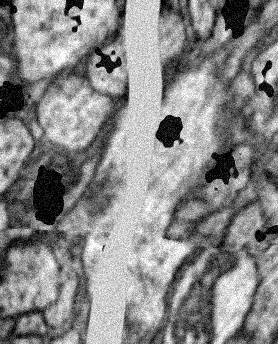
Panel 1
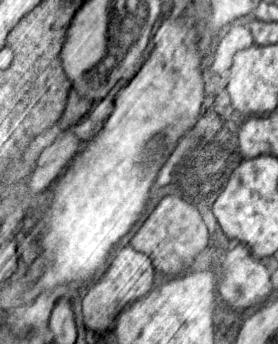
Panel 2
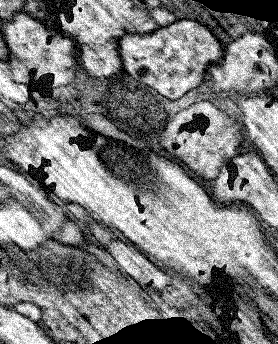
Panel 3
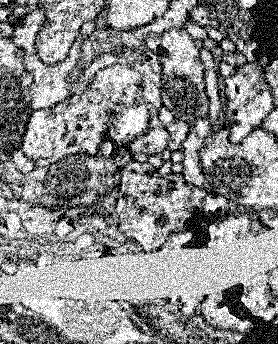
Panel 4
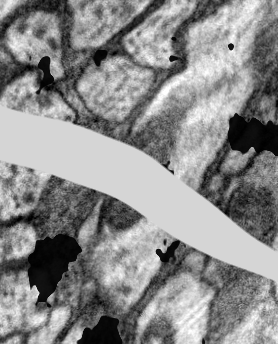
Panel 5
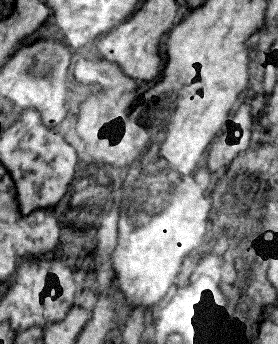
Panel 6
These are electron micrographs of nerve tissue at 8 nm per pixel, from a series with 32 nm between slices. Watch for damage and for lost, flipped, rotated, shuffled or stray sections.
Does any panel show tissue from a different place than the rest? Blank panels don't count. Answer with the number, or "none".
4

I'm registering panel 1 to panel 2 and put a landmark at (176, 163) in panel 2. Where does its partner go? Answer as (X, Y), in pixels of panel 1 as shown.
(75, 185)

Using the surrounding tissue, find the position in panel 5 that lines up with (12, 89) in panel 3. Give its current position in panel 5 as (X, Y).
(56, 322)

